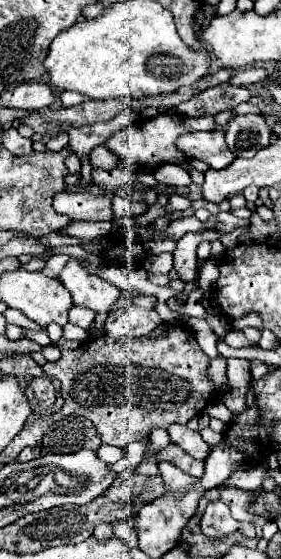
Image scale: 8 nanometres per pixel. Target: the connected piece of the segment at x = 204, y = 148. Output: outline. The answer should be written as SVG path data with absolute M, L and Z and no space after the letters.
M223 129L183 135L179 137L179 149L183 149L193 159L205 161L211 169L225 169L235 159L235 155L227 149Z

